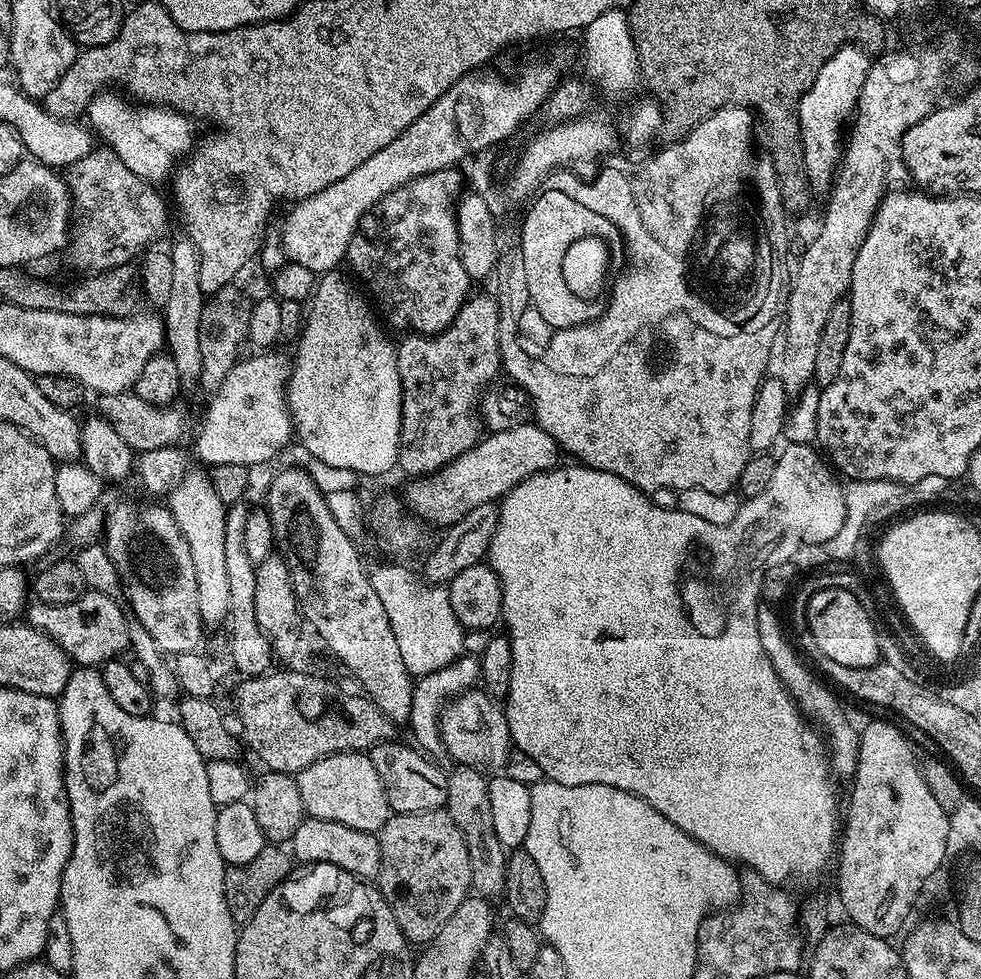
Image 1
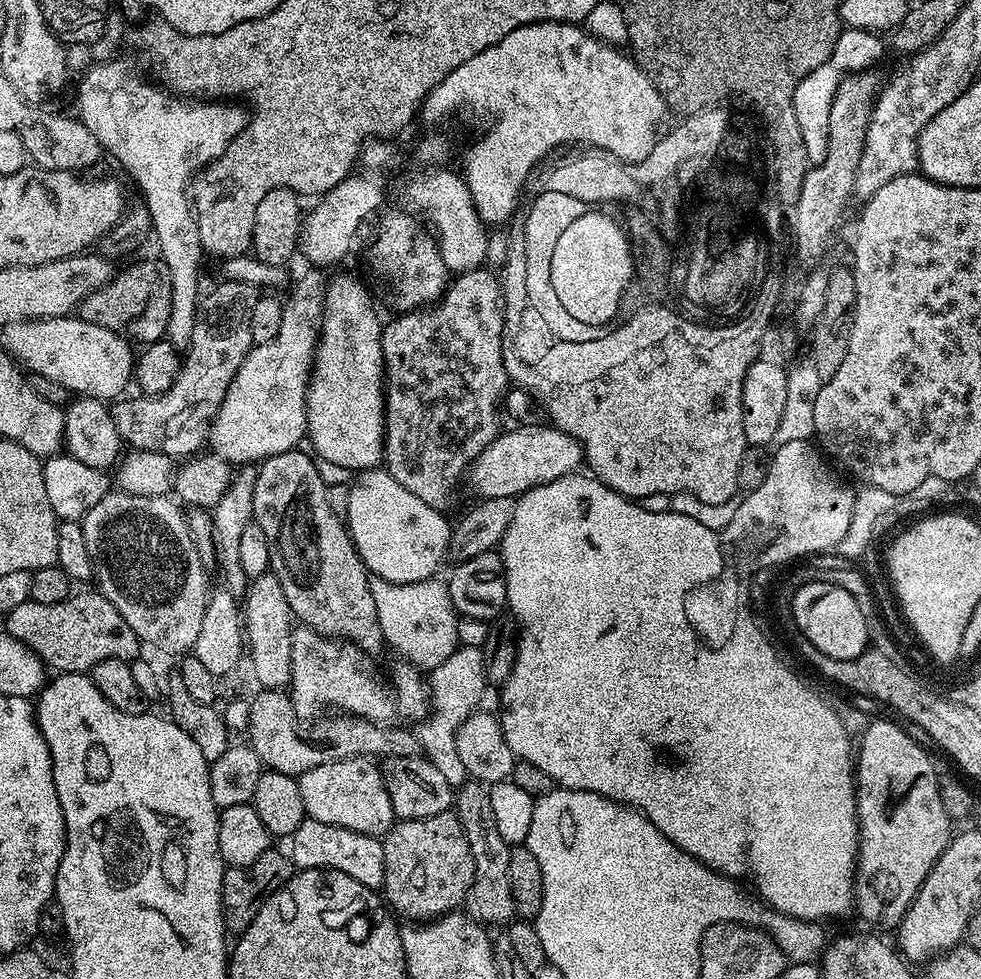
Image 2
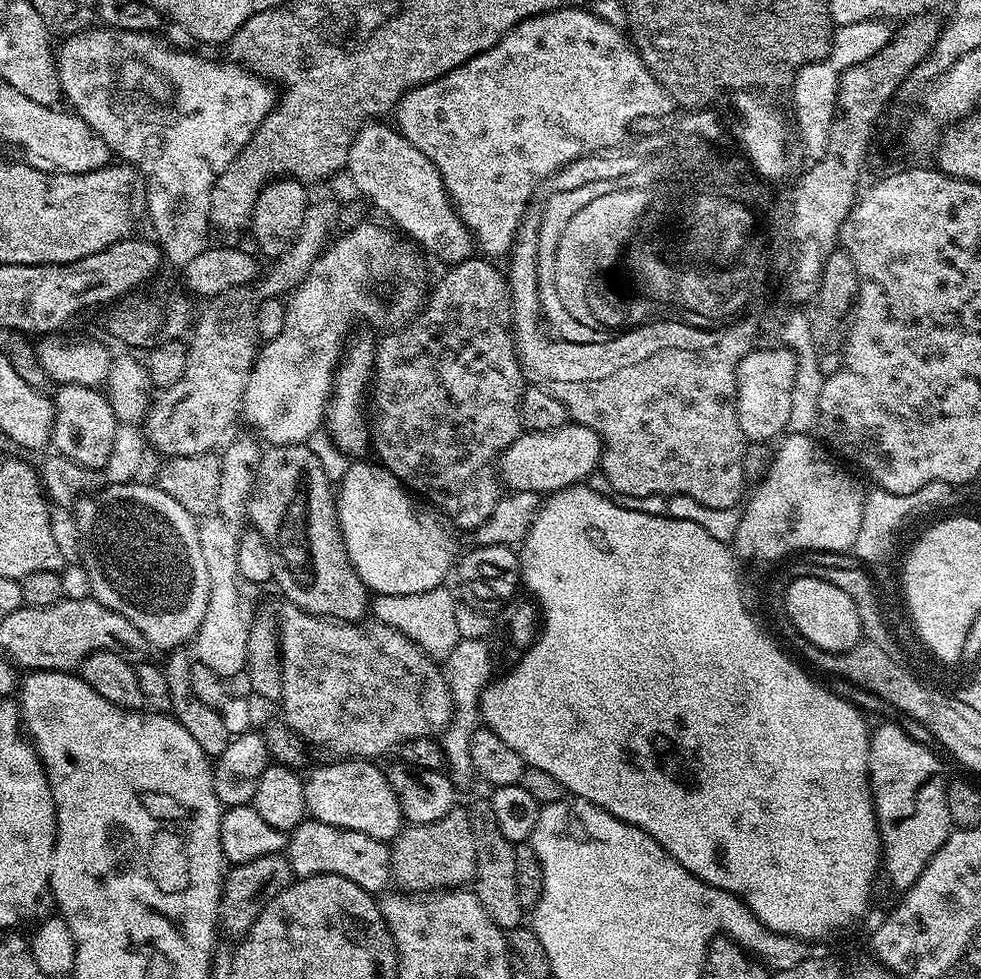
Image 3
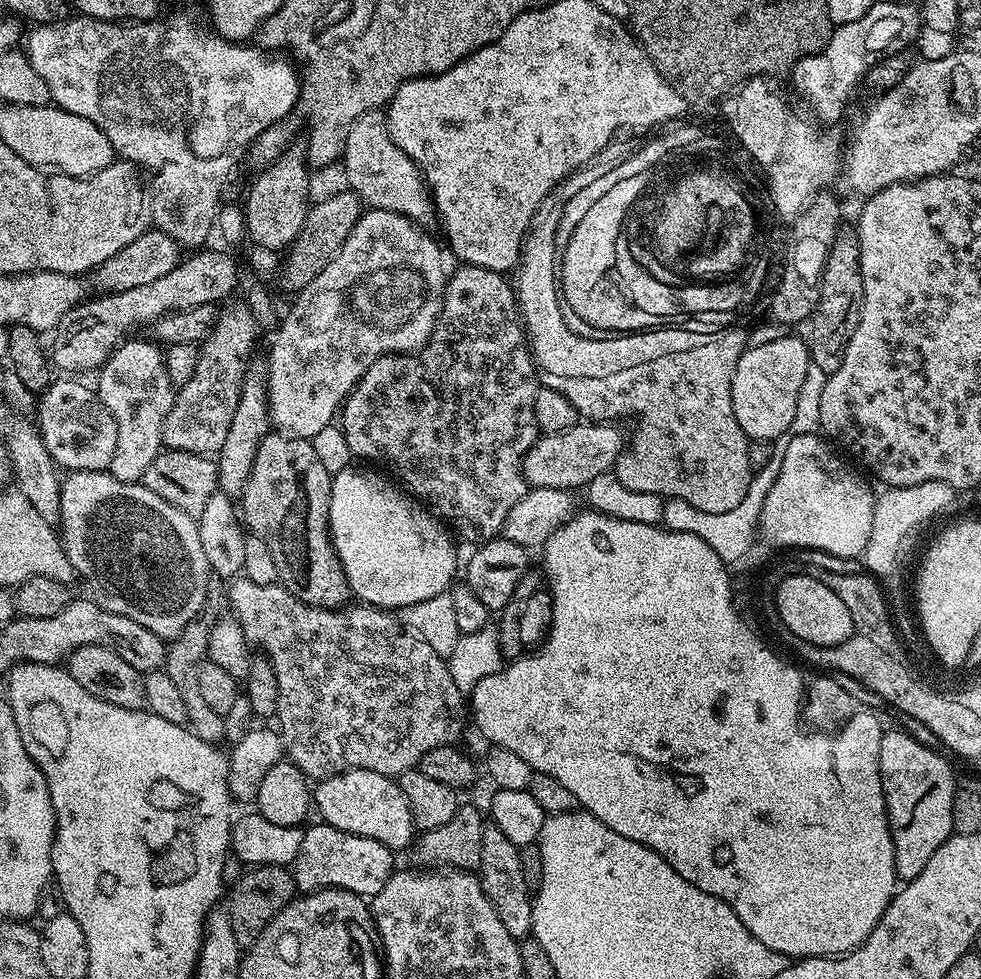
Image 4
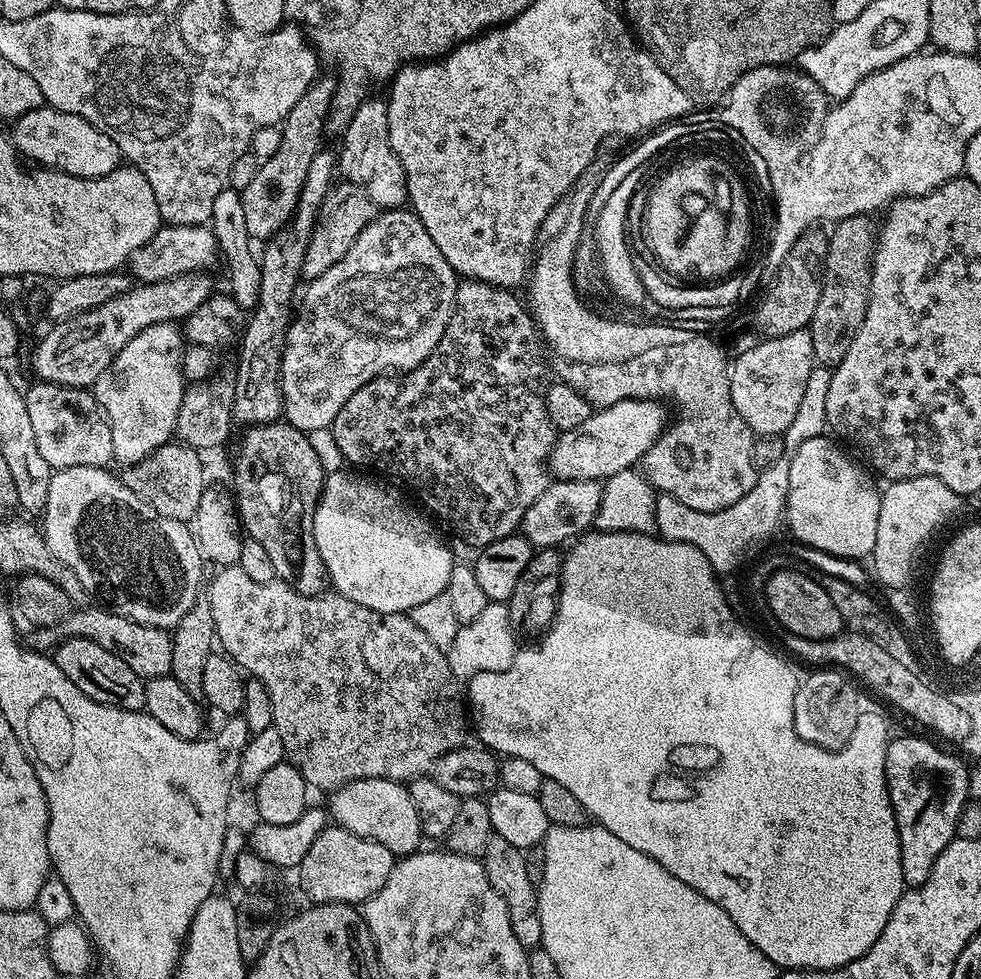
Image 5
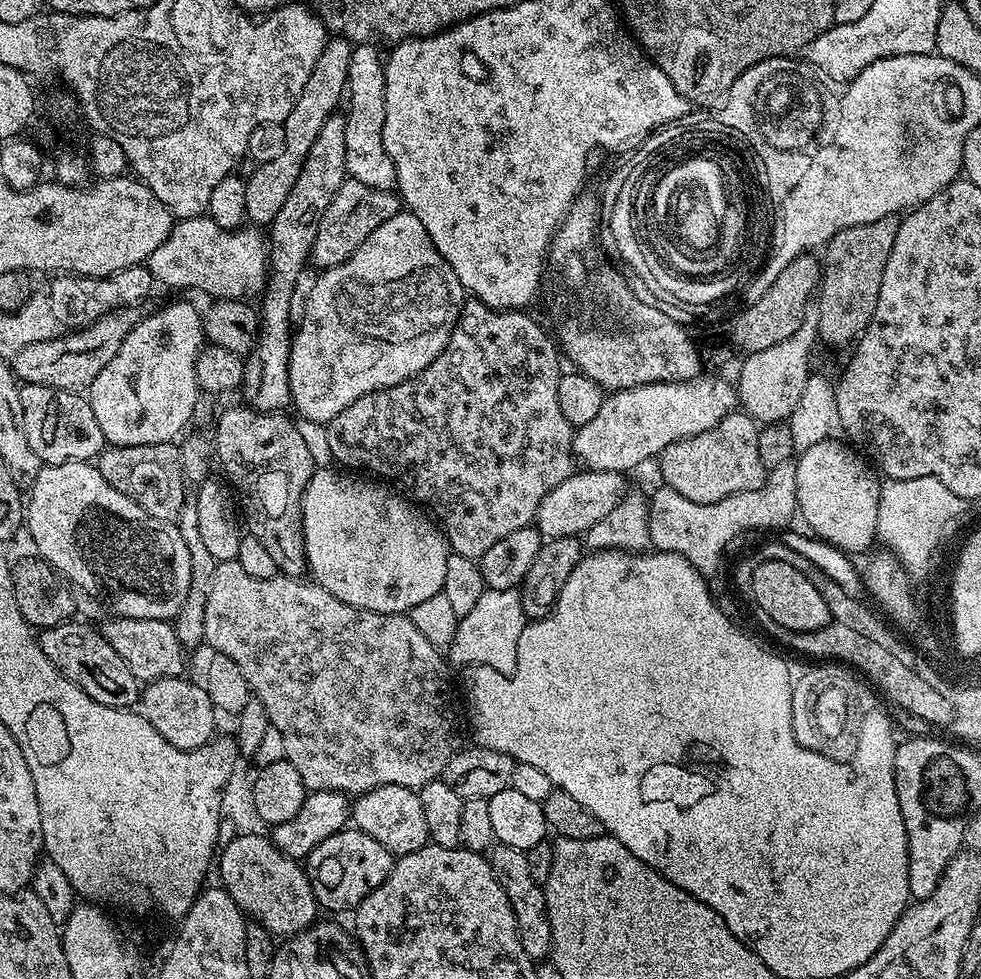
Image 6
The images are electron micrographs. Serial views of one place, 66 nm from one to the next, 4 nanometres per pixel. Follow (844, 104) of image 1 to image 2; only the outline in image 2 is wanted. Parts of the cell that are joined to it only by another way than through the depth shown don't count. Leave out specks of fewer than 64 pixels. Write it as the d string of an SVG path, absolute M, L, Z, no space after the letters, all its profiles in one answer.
M845 27L841 31L838 42L834 46L832 56L818 70L806 74L802 82L794 90L792 105L794 114L798 114L798 130L802 130L802 142L806 146L809 165L816 165L826 158L827 132L830 130L831 103L834 102L835 91L838 90L839 82L850 72L862 72L871 69L875 60L884 56L884 44L877 33L867 28Z

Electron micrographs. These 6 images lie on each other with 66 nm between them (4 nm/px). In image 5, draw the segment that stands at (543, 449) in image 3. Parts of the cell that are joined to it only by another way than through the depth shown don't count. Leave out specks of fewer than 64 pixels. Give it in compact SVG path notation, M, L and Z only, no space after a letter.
M623 400L609 408L601 408L593 411L582 426L578 426L569 432L559 433L556 444L548 454L546 465L549 473L556 480L594 480L603 482L609 480L614 474L618 474L627 468L635 469L644 459L644 455L654 446L656 439L663 434L670 416L667 416L665 405L658 400Z

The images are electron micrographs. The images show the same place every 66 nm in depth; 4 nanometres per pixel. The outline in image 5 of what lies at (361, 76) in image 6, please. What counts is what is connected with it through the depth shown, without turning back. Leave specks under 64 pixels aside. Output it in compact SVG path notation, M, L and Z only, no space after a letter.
M367 97L359 104L353 118L341 135L342 148L338 150L341 175L360 187L373 201L375 207L391 210L407 201L408 185L405 170L388 142L389 114L385 99Z

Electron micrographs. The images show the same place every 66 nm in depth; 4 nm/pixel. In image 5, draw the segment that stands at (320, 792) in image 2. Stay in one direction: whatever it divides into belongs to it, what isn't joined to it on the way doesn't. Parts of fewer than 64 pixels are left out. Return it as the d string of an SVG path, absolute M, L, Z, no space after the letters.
M362 778L335 789L326 803L331 819L339 827L358 834L358 838L370 838L386 846L393 856L409 856L421 847L420 815L410 798L407 787L399 780L386 778Z

